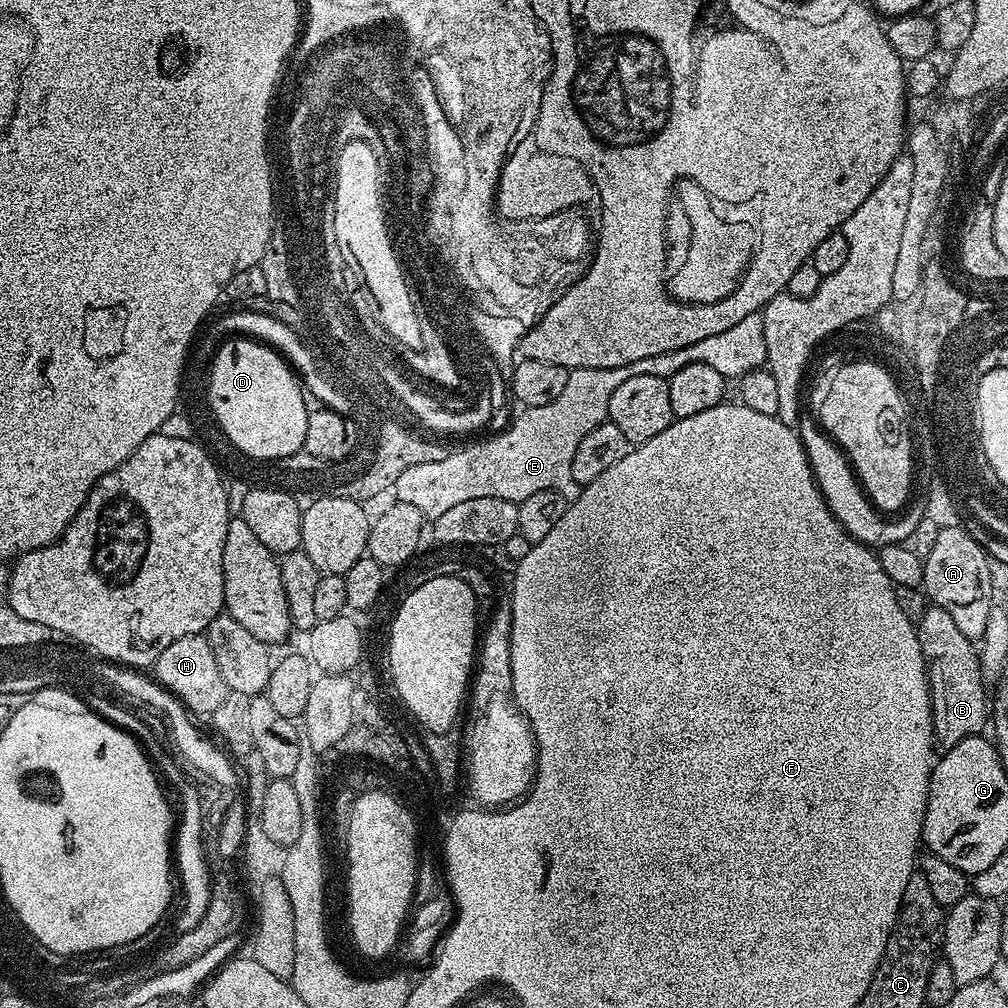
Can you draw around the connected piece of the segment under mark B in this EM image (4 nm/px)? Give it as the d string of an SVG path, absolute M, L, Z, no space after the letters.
M930 606L926 614L922 614L922 622L916 625L918 642L922 646L924 665L928 667L928 690L932 694L932 738L937 753L949 752L962 738L981 735L990 724L990 696L986 691L984 675L980 669L980 654L977 645L954 623L954 618L946 614L946 610Z

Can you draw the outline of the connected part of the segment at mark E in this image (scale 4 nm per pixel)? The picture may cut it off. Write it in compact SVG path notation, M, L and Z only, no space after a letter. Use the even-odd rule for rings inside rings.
M760 312L746 314L742 322L730 326L730 330L722 330L722 334L702 338L702 342L694 342L694 346L686 346L682 350L642 358L642 362L613 368L571 369L566 390L562 390L554 402L521 411L521 416L505 432L481 444L452 450L442 462L423 463L404 470L394 487L395 499L418 506L429 521L446 514L446 510L458 506L458 502L470 502L470 498L506 498L519 502L530 498L530 494L538 494L538 490L553 488L571 502L582 491L581 485L574 482L574 474L570 474L574 450L578 450L578 442L582 442L590 430L608 420L610 394L614 394L626 378L638 378L638 374L667 378L678 374L682 366L690 366L690 362L702 362L726 378L741 378L751 371L763 369L768 363L763 315Z

